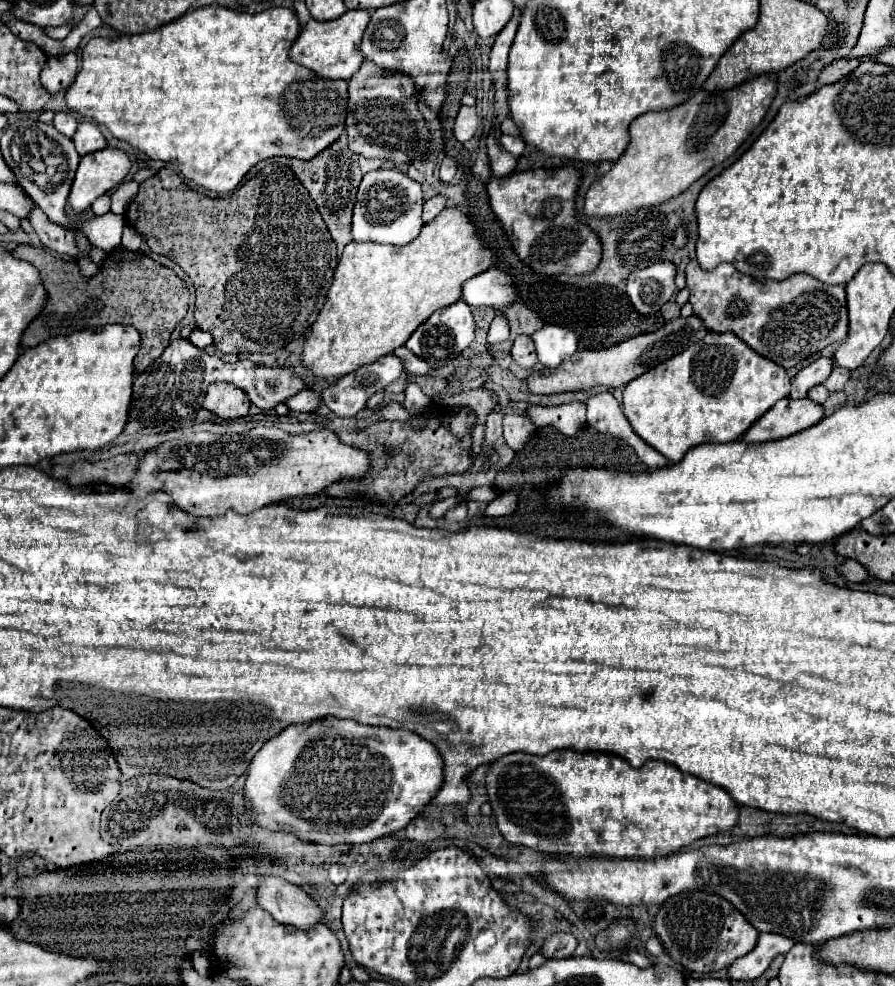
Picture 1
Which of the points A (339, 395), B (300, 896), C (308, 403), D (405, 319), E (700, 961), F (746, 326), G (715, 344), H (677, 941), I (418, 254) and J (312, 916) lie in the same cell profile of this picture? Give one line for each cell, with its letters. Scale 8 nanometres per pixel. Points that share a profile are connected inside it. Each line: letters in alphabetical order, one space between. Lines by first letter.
A
B J
C
D I
E H
F
G

